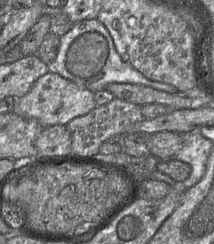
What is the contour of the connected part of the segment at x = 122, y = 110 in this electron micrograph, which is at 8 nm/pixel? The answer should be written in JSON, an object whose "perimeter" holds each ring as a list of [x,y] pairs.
{"perimeter":[[[119,98],[96,106],[66,126],[71,133],[72,152],[76,156],[95,156],[103,142],[115,135],[125,135],[137,122],[144,120],[141,106]]]}

